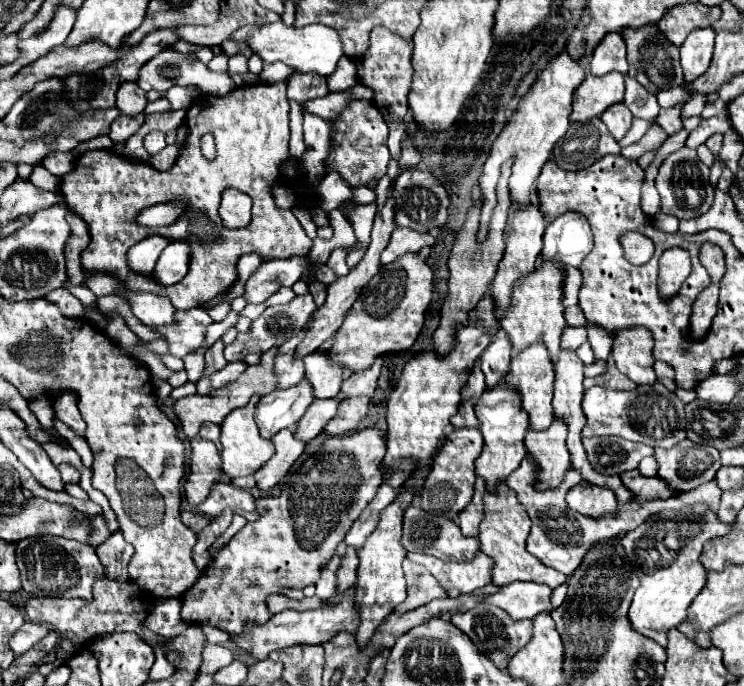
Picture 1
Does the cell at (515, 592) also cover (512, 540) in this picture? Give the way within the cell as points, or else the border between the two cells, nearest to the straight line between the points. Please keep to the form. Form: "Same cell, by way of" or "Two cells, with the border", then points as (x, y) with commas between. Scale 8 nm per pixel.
Two cells, with the border (501, 586), (509, 585), (510, 583), (515, 582), (533, 581), (536, 583), (546, 584), (553, 590)

